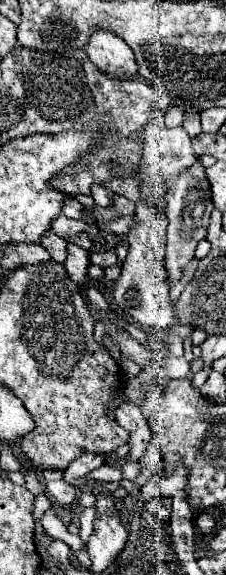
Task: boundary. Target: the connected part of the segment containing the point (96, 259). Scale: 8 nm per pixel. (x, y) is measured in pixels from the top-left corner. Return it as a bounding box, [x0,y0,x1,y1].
[90,252,118,268]

